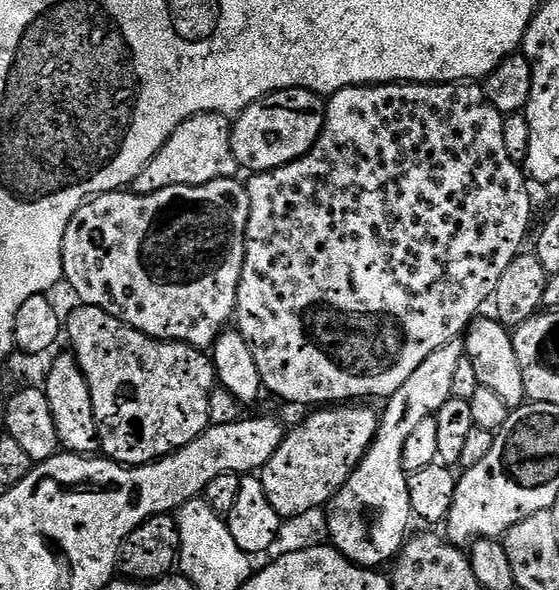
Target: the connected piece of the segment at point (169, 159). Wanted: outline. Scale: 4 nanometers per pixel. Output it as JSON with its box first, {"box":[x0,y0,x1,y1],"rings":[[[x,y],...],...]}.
{"box":[145,114,240,192],"rings":[[[222,114],[193,116],[190,120],[184,121],[171,134],[165,148],[154,157],[153,164],[146,169],[145,191],[159,192],[162,188],[170,186],[200,186],[213,180],[228,180],[237,177],[240,165],[232,150],[231,131],[231,121]]]}

